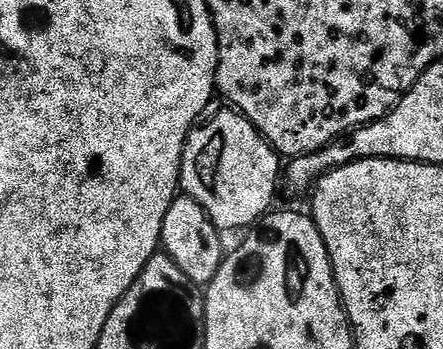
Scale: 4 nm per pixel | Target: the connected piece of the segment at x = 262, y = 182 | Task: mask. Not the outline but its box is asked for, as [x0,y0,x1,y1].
[180,109,280,232]

